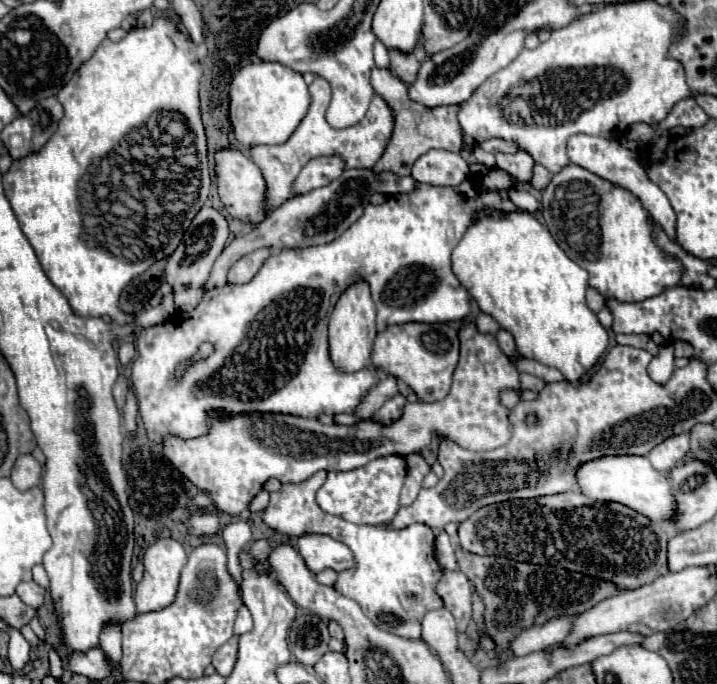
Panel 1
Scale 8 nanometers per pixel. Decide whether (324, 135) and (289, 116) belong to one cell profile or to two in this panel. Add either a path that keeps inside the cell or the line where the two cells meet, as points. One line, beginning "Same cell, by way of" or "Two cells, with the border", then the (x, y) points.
Two cells, with the border (247, 149), (258, 145), (284, 144), (291, 137), (291, 134), (297, 129), (305, 114), (307, 114), (309, 104), (311, 103), (308, 86)

